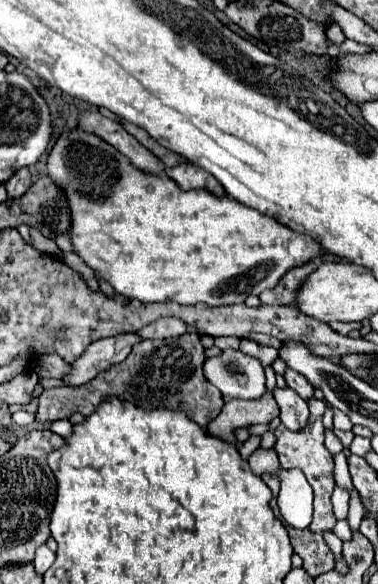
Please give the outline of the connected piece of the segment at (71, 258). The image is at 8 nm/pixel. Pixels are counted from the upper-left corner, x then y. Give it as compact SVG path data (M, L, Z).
M65 252L62 254L62 261L64 261L65 264L67 263L68 267L80 273L93 291L100 291L98 282L94 278L93 271L83 262L82 259L80 259L80 257L76 254L72 254L72 252Z

